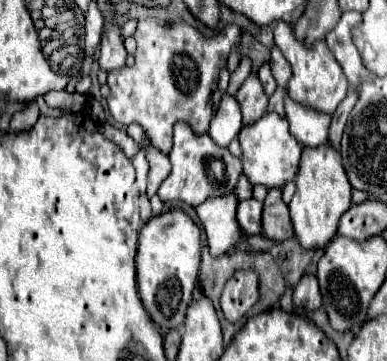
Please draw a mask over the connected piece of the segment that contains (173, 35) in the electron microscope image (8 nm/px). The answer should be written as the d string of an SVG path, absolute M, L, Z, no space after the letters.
M145 18L135 32L135 40L135 64L131 68L109 72L109 112L125 126L133 122L141 124L153 140L153 146L167 154L171 150L175 122L183 120L201 134L209 130L209 122L213 118L211 96L233 46L241 50L241 28L229 24L217 36L207 38L185 22L163 26L157 18Z

